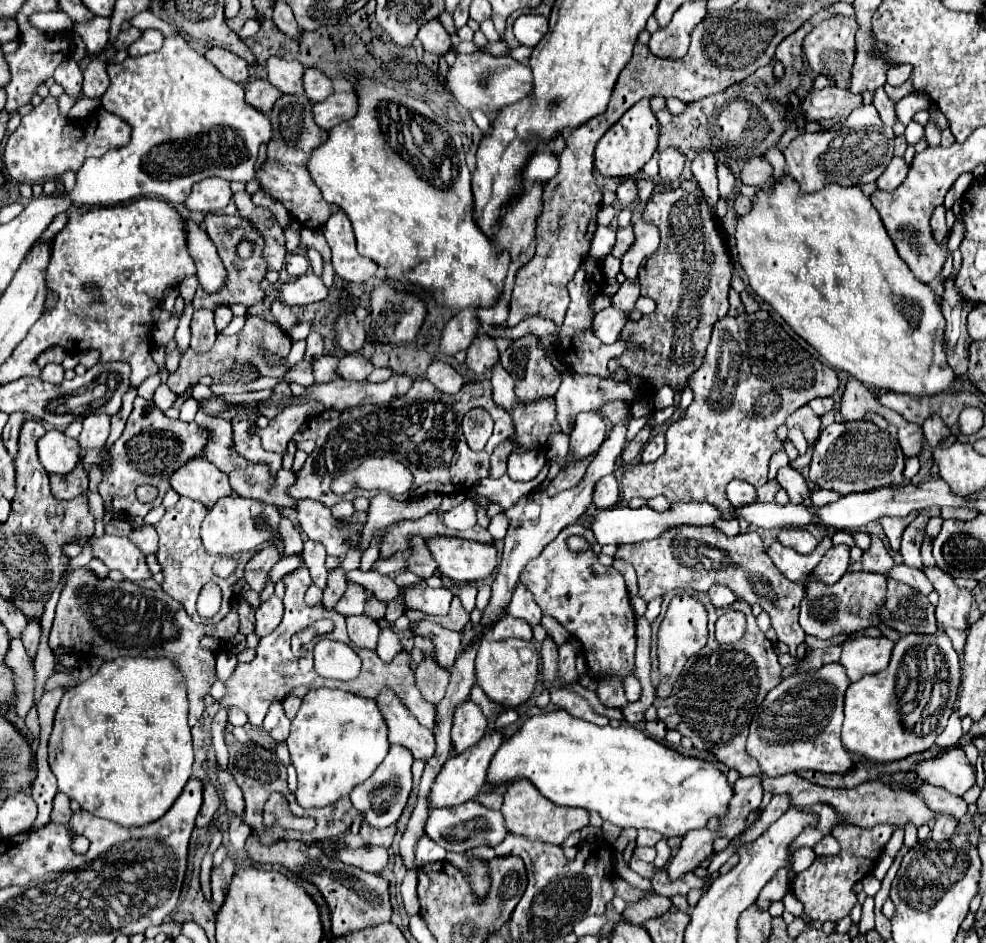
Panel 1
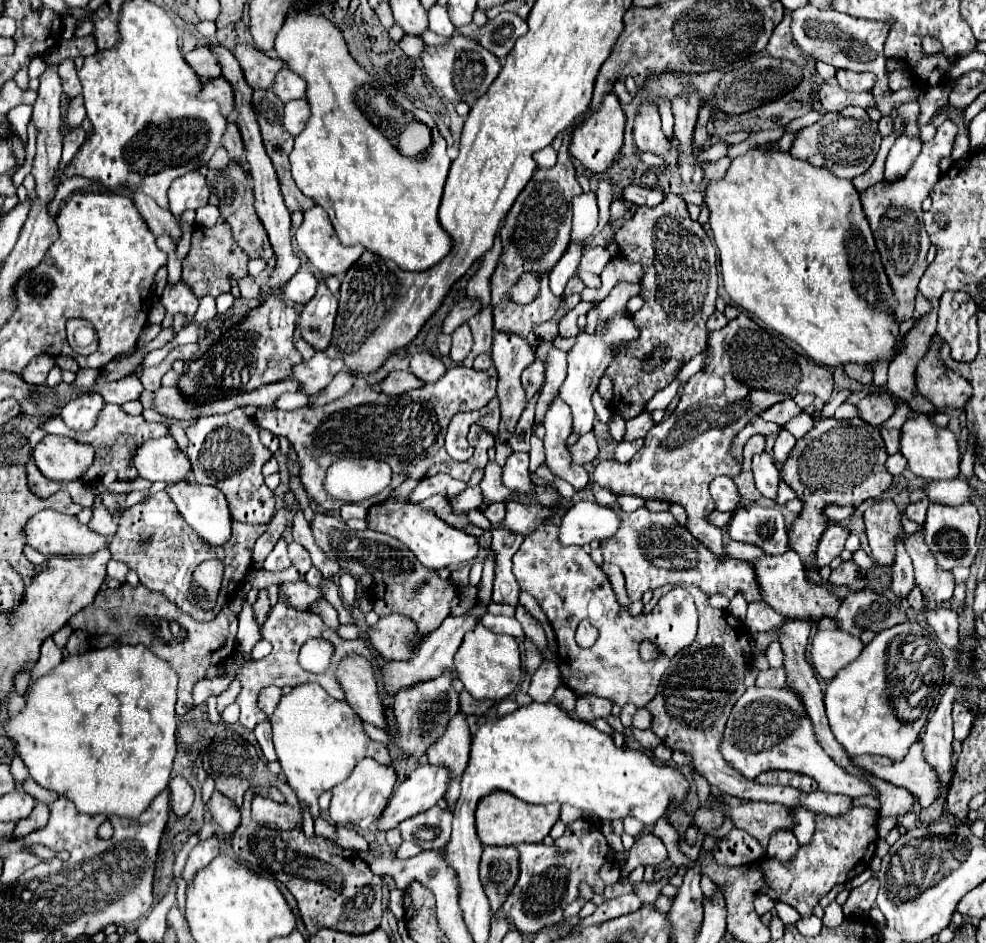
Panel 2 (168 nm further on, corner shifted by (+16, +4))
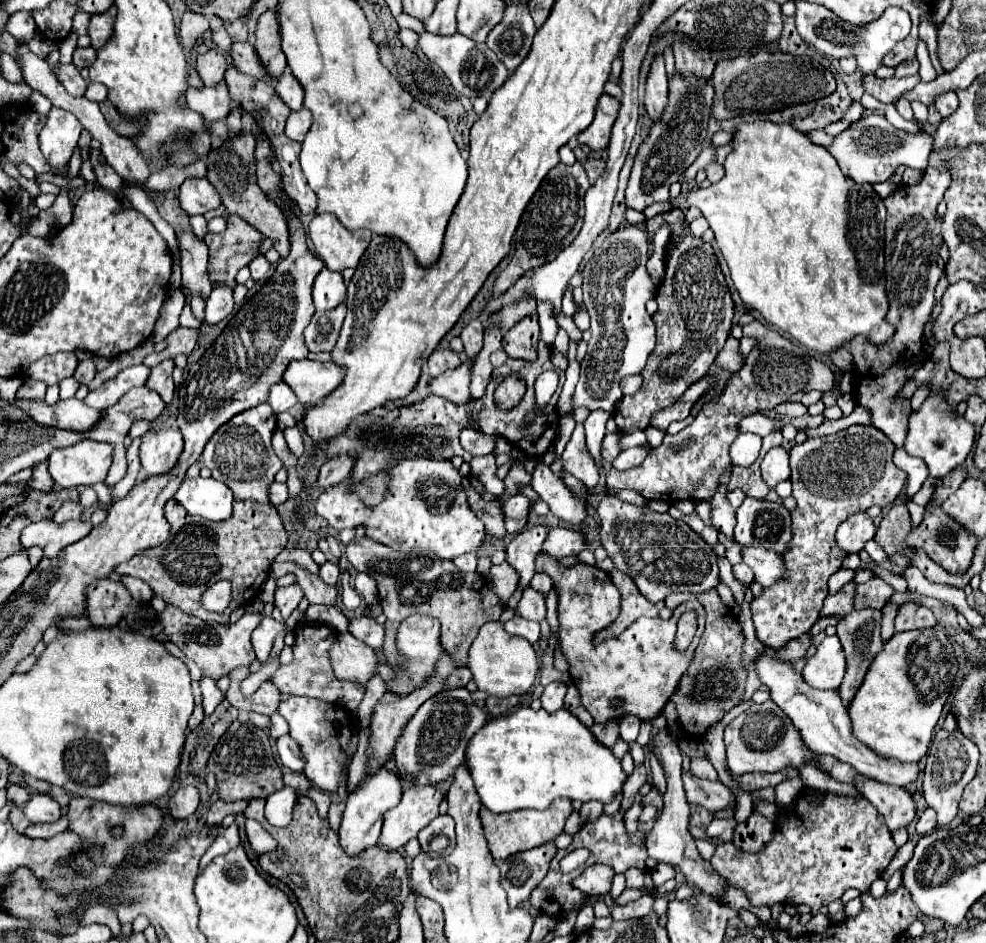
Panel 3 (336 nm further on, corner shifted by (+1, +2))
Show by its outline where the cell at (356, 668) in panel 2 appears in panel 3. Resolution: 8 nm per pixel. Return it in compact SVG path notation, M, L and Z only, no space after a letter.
M345 633L337 637L337 643L331 647L331 665L335 677L353 683L367 683L377 673L377 653L363 641Z

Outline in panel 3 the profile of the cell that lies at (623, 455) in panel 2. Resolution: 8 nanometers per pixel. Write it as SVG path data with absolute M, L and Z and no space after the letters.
M633 447L633 449L627 449L623 453L619 453L619 457L613 461L613 467L617 469L631 469L631 467L637 467L643 463L643 459L647 457L649 449L647 447Z

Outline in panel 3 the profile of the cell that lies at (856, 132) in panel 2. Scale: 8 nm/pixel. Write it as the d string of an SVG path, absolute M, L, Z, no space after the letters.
M871 113L851 123L843 133L835 135L829 147L829 153L839 161L843 175L851 177L853 181L881 183L881 181L887 181L899 165L907 165L913 169L925 169L927 157L931 153L931 145L933 141L929 133L911 135L911 133L899 131L885 117Z

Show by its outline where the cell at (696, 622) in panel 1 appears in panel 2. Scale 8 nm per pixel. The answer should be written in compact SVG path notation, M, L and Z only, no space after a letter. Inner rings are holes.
M554 523L536 527L524 537L524 543L512 561L520 589L538 599L556 633L562 681L578 697L598 695L614 705L622 707L624 703L634 703L640 709L656 695L656 687L668 669L670 659L696 639L698 613L694 599L686 589L674 587L650 613L632 617L618 605L606 573L590 561L590 555L580 551L580 547L560 547L556 531L558 527ZM678 603L684 603L686 611L680 611ZM582 619L588 619L600 631L600 637L590 649L582 649L574 641L576 625ZM648 631L652 631L652 635ZM644 640L654 641L660 647L660 657L650 661L640 659L638 647Z

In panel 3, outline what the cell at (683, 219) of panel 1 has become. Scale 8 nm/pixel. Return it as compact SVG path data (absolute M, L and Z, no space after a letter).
M681 209L659 213L657 217L647 219L647 233L655 235L663 223L671 229L671 245L665 259L667 275L657 287L657 347L641 371L643 387L635 395L623 397L615 411L615 423L625 433L649 427L653 411L673 405L689 385L705 377L707 369L715 361L717 353L725 347L725 339L731 333L735 305L711 243L691 235Z

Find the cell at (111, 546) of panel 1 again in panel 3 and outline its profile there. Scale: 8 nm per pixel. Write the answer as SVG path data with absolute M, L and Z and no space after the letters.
M41 519L37 523L27 525L21 531L21 543L25 545L25 549L33 545L41 547L45 551L45 557L57 557L59 551L63 551L67 545L87 537L91 529L93 523L81 519L65 521L65 523L55 523L53 519Z

